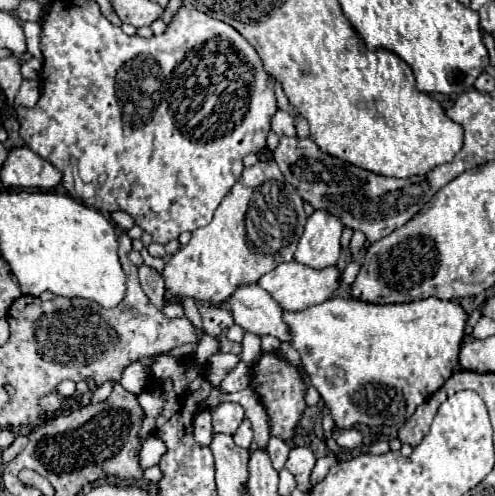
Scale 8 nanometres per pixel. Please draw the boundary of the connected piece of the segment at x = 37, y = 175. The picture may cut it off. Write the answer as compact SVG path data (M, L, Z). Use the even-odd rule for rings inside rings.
M23 146L9 152L1 168L1 184L13 188L55 188L61 184L61 172Z

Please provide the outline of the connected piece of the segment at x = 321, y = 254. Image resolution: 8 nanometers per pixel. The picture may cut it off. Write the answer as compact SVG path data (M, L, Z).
M315 210L307 218L307 226L299 240L295 260L311 268L333 266L341 254L341 234L343 222L339 220L339 216Z

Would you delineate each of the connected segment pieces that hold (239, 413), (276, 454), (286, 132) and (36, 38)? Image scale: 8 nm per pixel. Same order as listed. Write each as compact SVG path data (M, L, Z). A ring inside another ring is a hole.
M223 402L211 410L211 418L213 418L213 430L215 432L235 434L235 430L239 428L239 424L245 418L245 410L241 408L241 404Z
M271 438L269 440L269 448L267 448L269 456L271 456L271 464L277 472L281 472L285 468L287 456L289 456L289 444L283 442L281 438Z
M277 110L275 116L271 118L271 130L277 134L277 136L295 136L295 124L293 124L293 116L283 112L283 110Z
M23 22L22 28L26 36L27 51L33 57L43 61L41 50L39 49L41 26L38 23Z

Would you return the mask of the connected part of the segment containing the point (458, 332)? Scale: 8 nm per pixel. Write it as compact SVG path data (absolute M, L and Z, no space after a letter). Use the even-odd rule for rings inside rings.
M329 298L323 304L301 312L283 312L283 322L291 332L291 346L301 354L311 386L315 386L329 408L337 430L353 424L393 426L403 424L419 404L437 392L453 374L459 356L459 344L467 322L465 310L453 300L415 300L407 304L371 304L355 298ZM397 392L397 418L393 400Z

